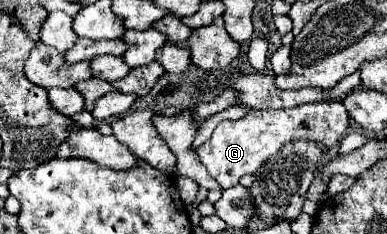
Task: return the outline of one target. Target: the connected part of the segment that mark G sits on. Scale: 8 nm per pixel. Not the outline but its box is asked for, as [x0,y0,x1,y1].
[197,103,349,189]

